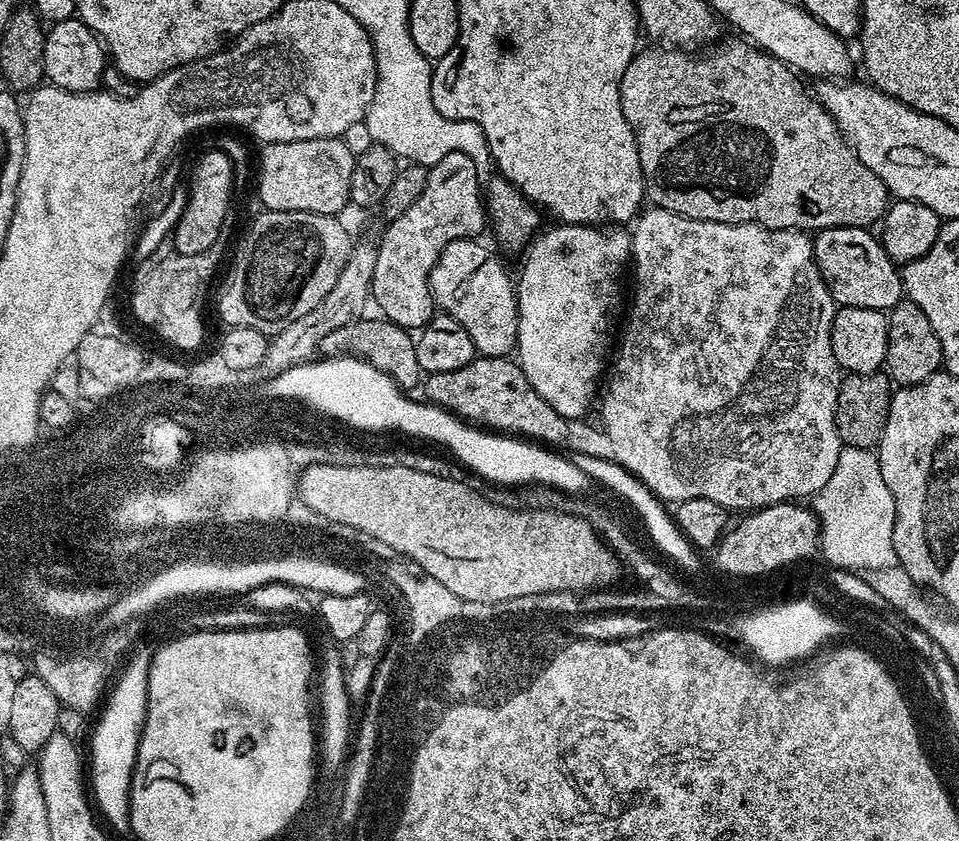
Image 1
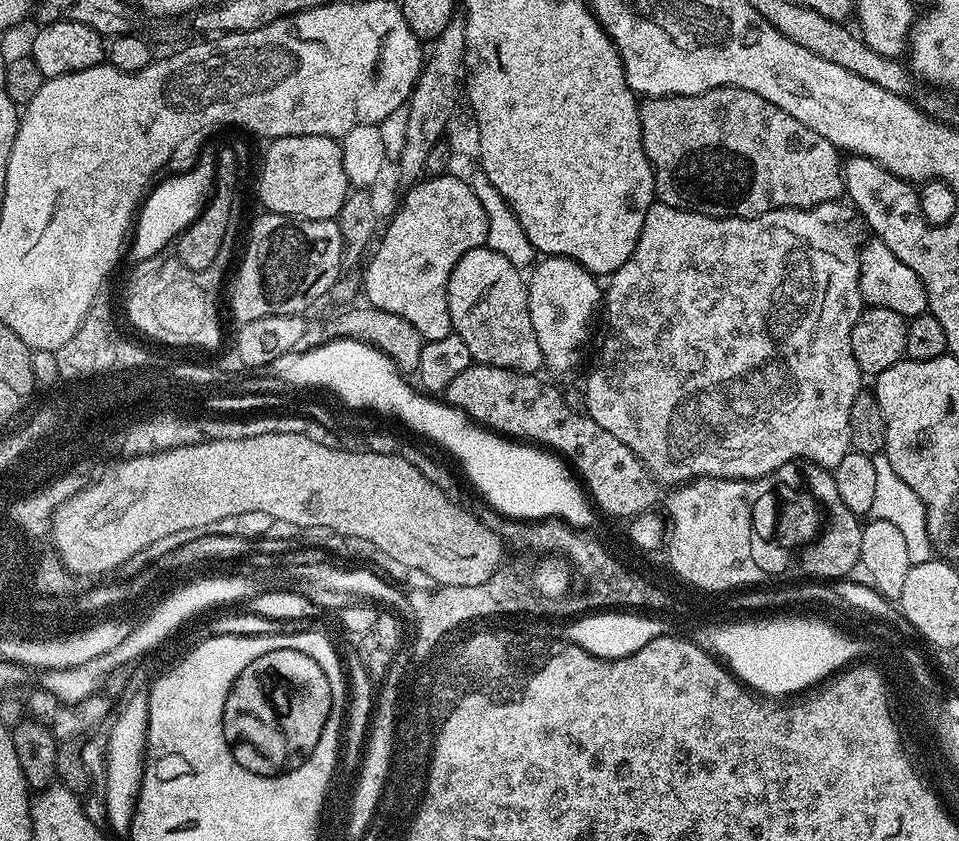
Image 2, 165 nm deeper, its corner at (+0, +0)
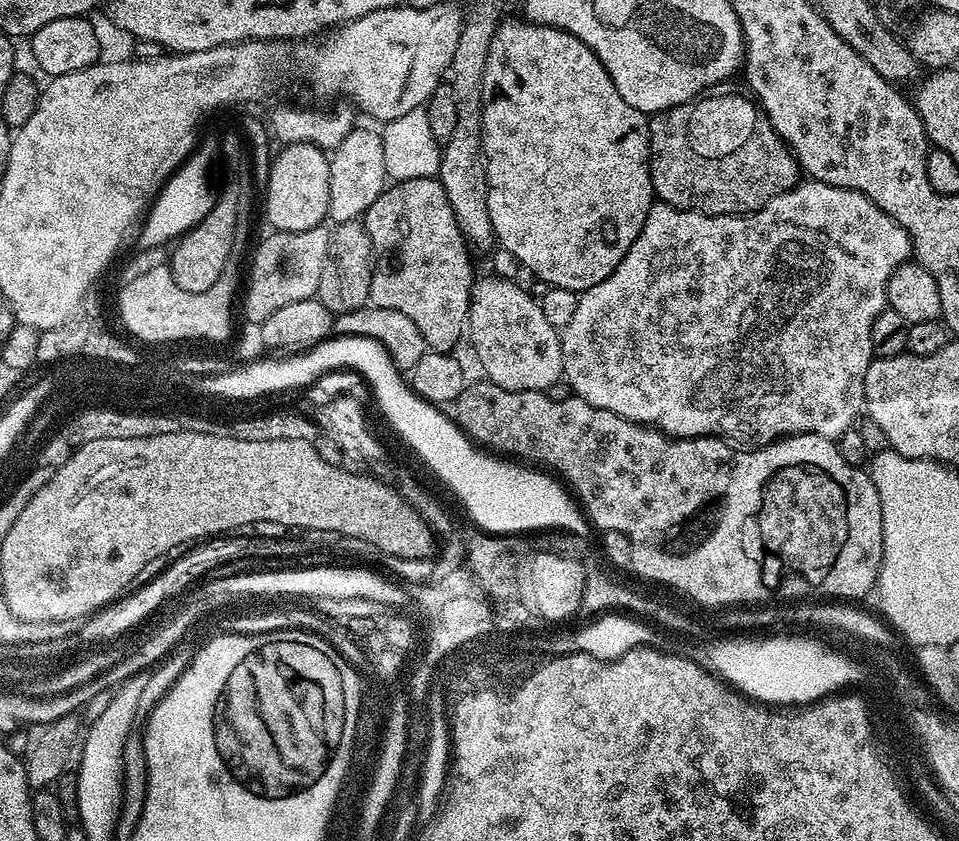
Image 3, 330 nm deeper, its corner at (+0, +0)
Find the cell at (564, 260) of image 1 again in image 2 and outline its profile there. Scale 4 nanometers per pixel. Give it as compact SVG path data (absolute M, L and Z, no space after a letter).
M544 256L531 272L532 277L529 275L526 280L528 309L534 334L538 338L538 346L542 350L543 367L552 372L568 372L571 368L578 367L580 359L584 356L584 343L592 332L592 319L595 318L596 312L598 316L598 309L602 304L601 281L587 272L577 260L565 256Z

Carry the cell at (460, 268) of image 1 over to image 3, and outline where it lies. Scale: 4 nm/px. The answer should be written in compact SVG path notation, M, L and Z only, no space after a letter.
M484 276L473 283L466 336L469 341L472 339L476 360L484 371L481 373L493 384L502 386L506 390L543 392L546 386L558 382L564 375L558 328L548 321L543 306L526 289L519 288L512 280L503 280L500 276Z

